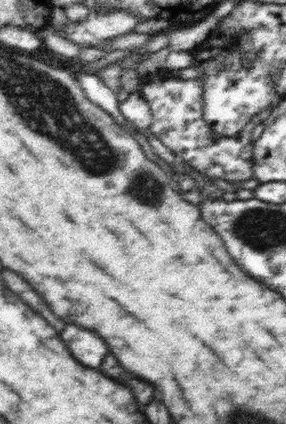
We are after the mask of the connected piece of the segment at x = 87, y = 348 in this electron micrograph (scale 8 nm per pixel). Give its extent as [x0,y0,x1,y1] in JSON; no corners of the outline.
[60,325,108,369]

